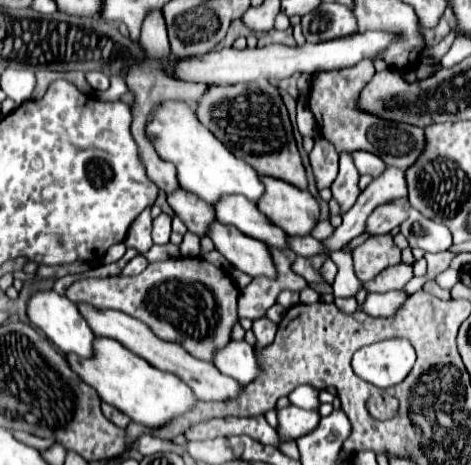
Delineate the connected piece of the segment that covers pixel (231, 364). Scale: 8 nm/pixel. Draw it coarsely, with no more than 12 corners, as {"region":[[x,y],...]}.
{"region":[[230,341],[214,365],[240,385],[260,371],[254,347]]}

